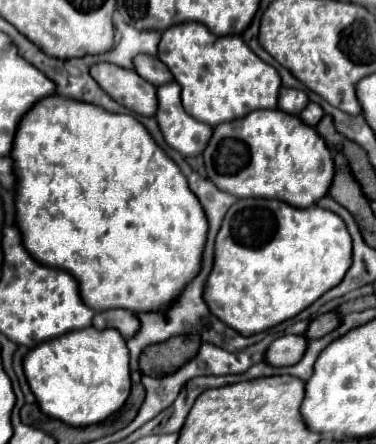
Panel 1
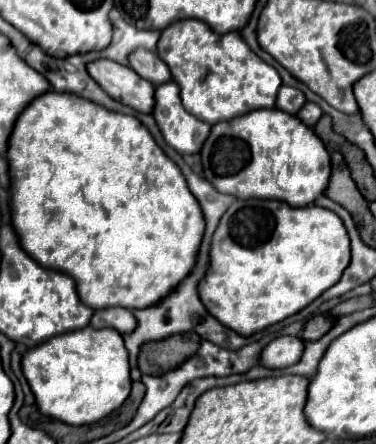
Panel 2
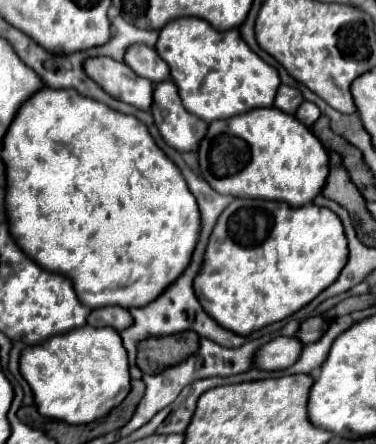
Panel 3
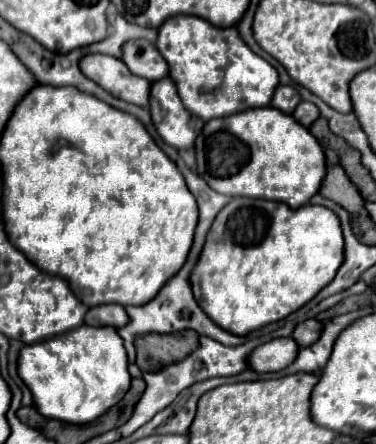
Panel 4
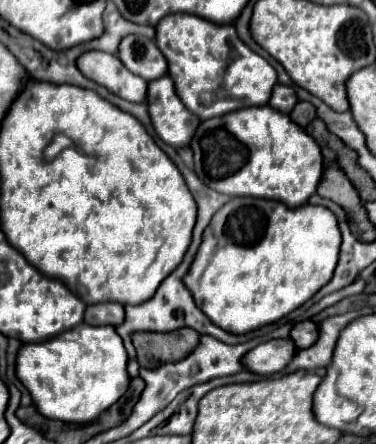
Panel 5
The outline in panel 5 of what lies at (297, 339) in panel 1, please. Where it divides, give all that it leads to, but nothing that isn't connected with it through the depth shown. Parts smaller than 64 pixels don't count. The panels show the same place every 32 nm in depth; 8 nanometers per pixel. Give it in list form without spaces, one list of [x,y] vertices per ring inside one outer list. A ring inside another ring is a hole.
[[[278,338],[256,346],[244,356],[244,366],[254,374],[280,372],[296,354],[296,346],[290,338]]]

